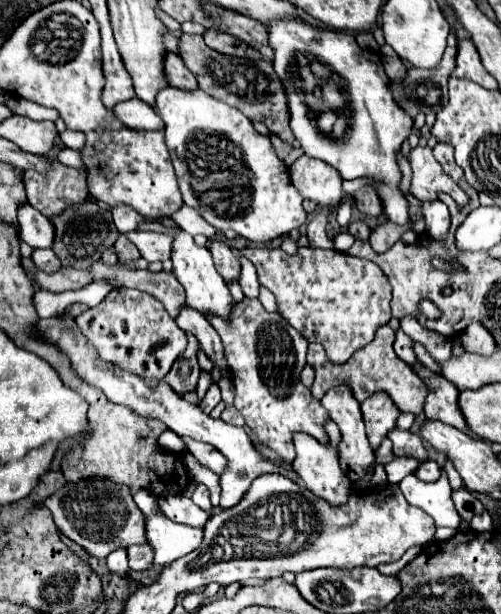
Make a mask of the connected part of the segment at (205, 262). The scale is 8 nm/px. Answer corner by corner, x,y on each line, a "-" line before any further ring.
178,229
176,237
174,237
174,253
172,253
172,263
174,263
174,275
178,277
180,285
186,291
186,303
196,309
198,313
202,313
204,317
208,315
216,315
222,317
224,321
230,321
230,313
234,307
234,299
228,291
228,285
222,281
222,277
218,277
212,255
206,247
198,247
192,239
192,235
188,235
186,231

